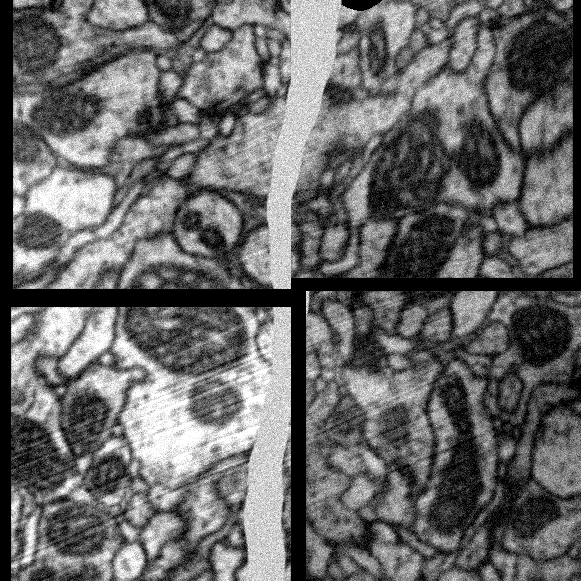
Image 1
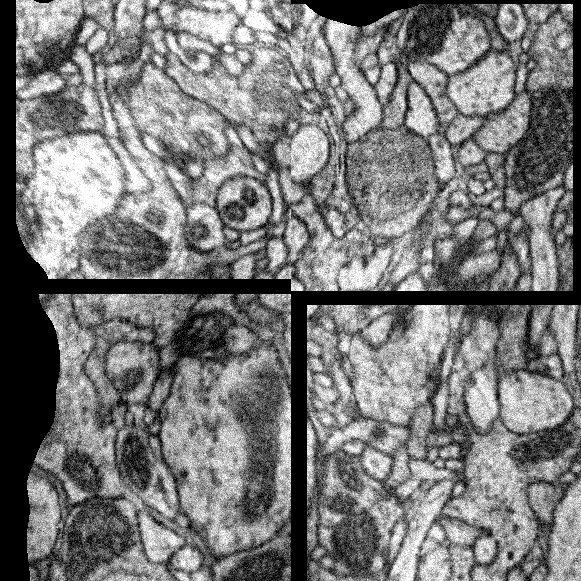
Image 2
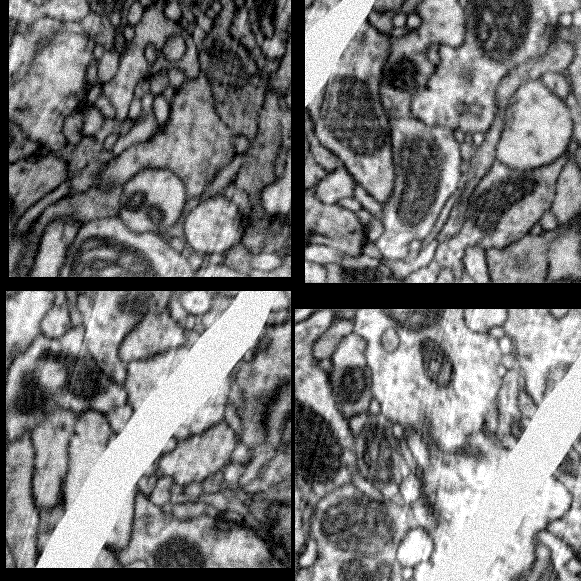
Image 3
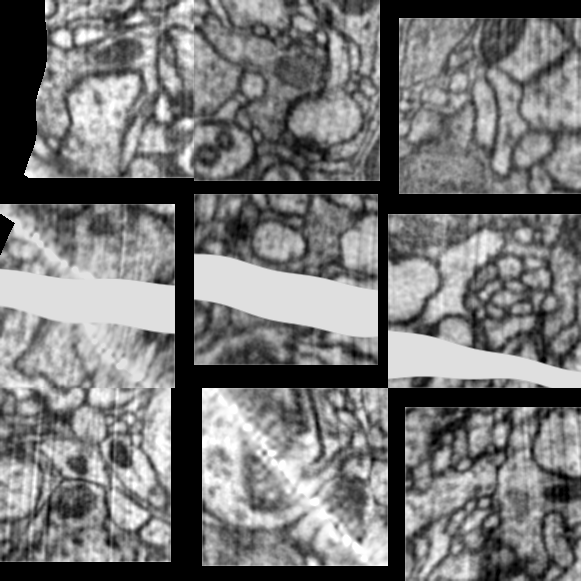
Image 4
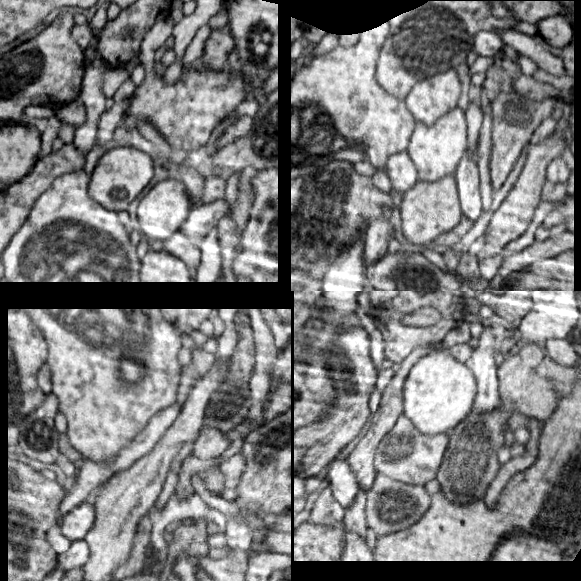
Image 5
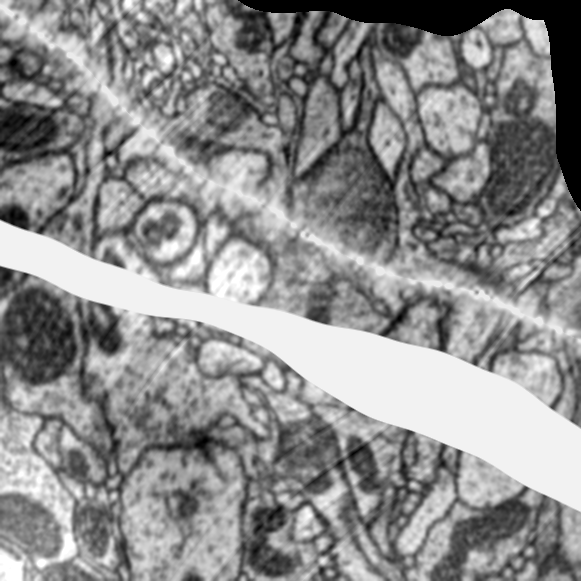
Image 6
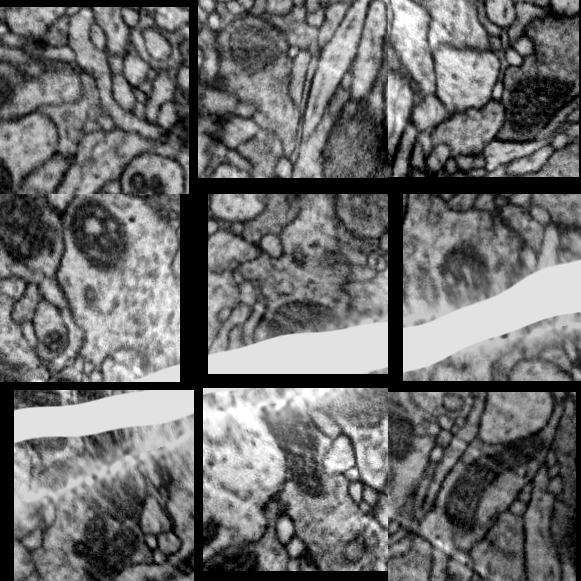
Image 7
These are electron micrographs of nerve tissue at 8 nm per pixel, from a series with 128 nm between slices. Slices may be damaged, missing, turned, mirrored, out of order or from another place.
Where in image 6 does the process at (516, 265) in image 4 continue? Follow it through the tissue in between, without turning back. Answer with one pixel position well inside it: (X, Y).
(428, 235)

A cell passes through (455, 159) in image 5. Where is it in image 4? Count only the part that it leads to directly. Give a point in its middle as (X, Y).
(562, 99)

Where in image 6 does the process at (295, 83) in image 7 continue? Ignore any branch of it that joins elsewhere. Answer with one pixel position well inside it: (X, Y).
(288, 120)

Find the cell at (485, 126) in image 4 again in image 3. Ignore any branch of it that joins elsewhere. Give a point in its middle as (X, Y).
(88, 450)

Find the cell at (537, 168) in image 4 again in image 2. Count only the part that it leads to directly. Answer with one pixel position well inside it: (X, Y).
(470, 155)

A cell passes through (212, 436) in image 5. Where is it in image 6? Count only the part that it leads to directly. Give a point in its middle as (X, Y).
(290, 501)

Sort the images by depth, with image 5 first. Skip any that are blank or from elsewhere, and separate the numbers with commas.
5, 1, 3, 7, 6, 2, 4

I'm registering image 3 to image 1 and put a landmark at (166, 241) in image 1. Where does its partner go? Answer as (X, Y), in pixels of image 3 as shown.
(113, 216)

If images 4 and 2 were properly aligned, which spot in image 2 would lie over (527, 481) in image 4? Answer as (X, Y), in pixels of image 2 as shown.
(500, 443)

